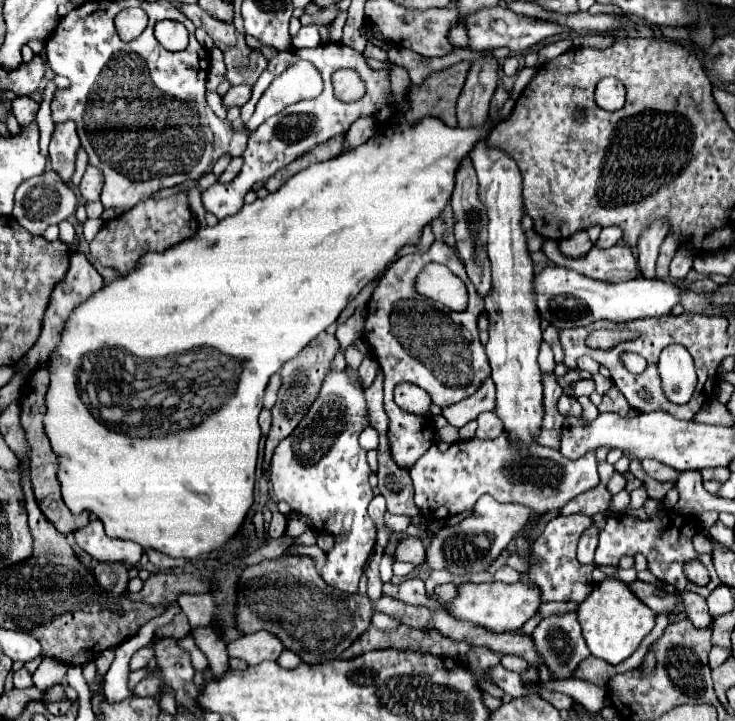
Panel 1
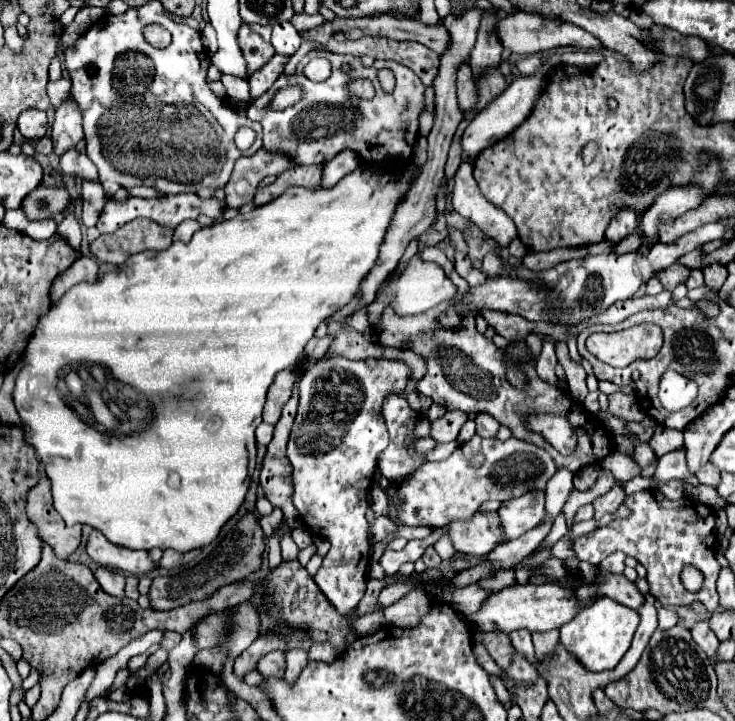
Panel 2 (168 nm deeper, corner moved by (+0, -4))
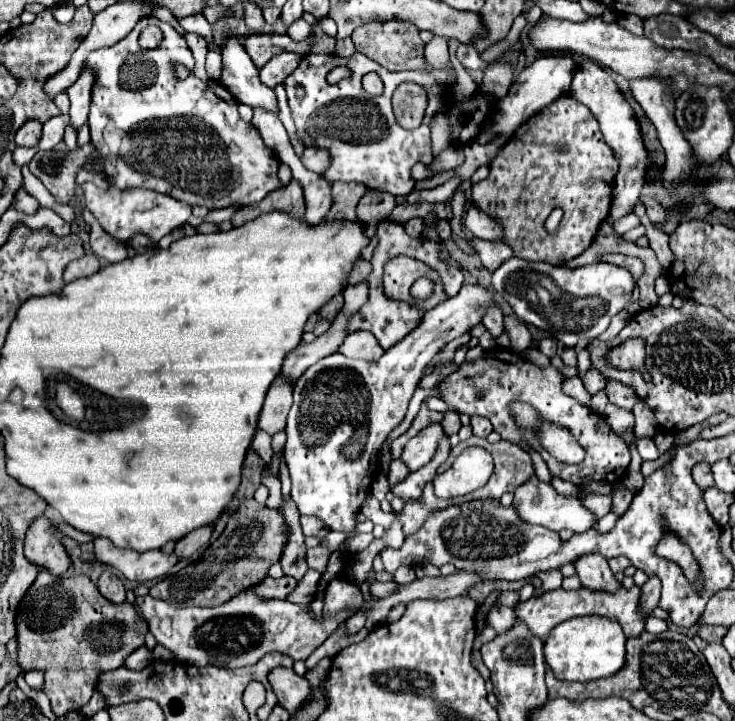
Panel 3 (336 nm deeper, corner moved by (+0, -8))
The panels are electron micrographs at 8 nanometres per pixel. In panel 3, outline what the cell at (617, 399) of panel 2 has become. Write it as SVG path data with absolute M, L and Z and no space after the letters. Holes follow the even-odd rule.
M608 380L606 382L606 394L608 394L608 400L624 410L632 410L634 404L638 402L638 396L636 392L632 390L632 386L624 386L616 380Z

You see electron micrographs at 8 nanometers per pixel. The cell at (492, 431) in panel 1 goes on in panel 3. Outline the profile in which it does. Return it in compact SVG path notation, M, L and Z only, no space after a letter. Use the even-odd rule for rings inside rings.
M470 416L470 426L474 430L474 436L486 438L492 432L492 424L488 422L488 418L482 418L482 416Z

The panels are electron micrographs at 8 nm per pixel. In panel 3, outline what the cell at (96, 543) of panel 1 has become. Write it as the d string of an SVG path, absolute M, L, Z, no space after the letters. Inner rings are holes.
M96 538L94 550L100 562L118 568L128 580L134 582L162 578L180 560L180 556L176 556L174 552L172 554L166 554L162 550L136 552L128 548L118 548L108 538Z

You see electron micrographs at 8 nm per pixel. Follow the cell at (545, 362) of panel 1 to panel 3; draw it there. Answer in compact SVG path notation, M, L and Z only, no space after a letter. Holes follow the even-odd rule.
M506 316L504 318L504 330L510 338L510 348L514 352L522 352L528 348L532 336L530 336L530 330L526 328L524 322L520 322L516 316Z

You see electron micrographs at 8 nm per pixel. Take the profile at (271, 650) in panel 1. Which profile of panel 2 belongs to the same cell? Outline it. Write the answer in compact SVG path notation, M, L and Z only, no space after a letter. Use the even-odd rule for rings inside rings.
M274 650L274 652L268 652L264 658L260 658L260 662L256 664L256 670L262 674L262 676L278 676L282 678L284 676L284 652L280 650Z

